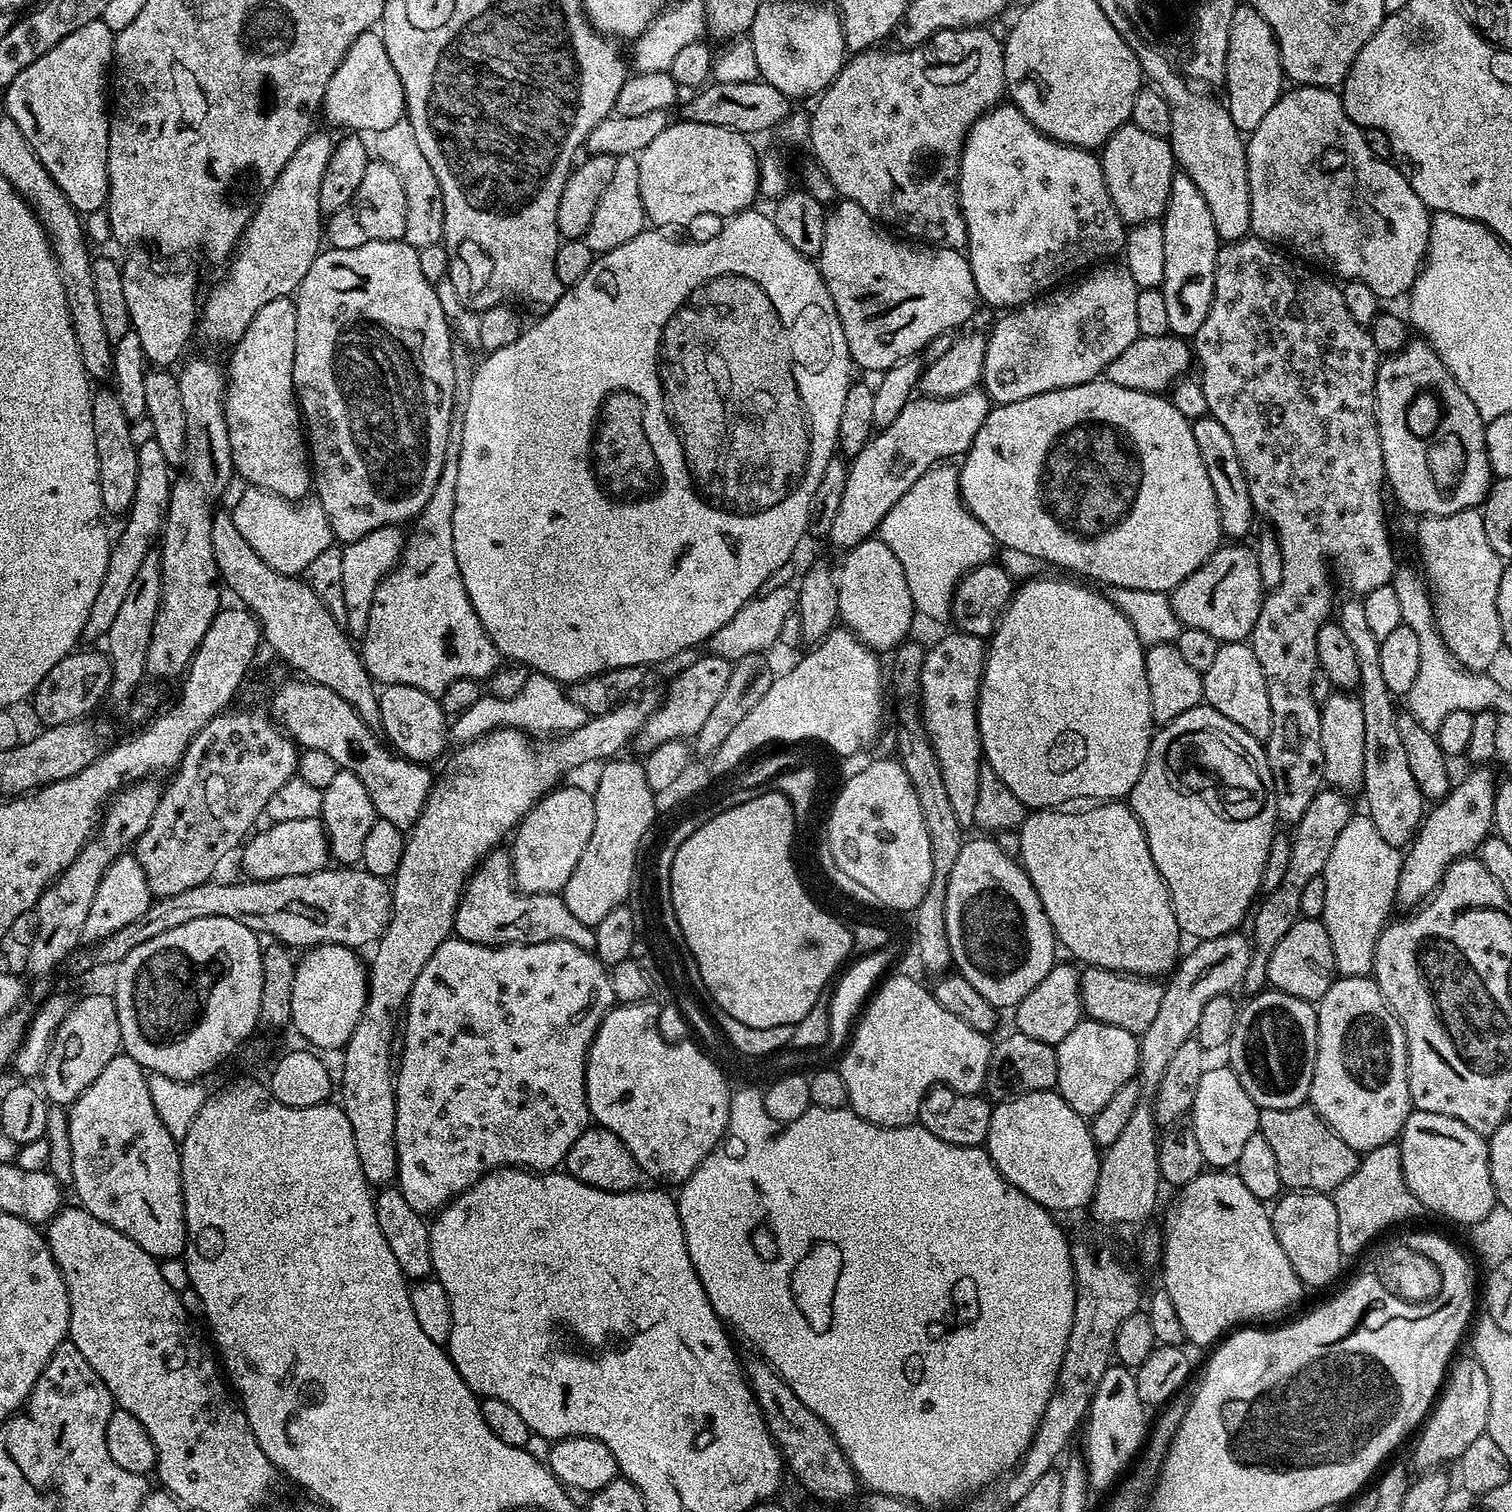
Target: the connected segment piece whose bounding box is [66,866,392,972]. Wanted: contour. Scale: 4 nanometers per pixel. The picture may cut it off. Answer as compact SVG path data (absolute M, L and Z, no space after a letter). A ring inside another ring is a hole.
M329 866L314 874L294 874L273 880L241 879L241 884L219 884L213 878L202 886L190 886L182 894L170 894L153 899L152 904L134 922L114 930L110 938L102 938L91 946L81 946L68 957L66 968L72 972L88 972L95 964L115 966L142 942L175 930L194 918L234 918L250 931L263 934L289 949L307 950L317 944L344 944L347 948L363 949L363 944L375 945L386 930L392 913L392 890L389 881L364 871L360 866Z

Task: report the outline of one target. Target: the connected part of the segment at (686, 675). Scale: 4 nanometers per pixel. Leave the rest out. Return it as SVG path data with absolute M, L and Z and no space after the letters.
M715 654L707 655L701 660L694 661L693 664L686 665L673 678L668 693L662 696L656 711L648 717L643 730L634 741L635 747L641 748L641 753L647 754L653 748L671 740L687 741L689 738L695 737L698 730L702 730L702 724L709 717L710 710L717 705L722 690L726 689L726 682L730 680L733 667L733 661L727 660L726 657Z

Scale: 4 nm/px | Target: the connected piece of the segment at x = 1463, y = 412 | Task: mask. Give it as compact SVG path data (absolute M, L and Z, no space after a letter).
M1423 338L1409 339L1398 351L1385 355L1376 375L1376 421L1382 442L1387 487L1396 500L1416 518L1449 516L1467 508L1479 509L1494 479L1486 454L1486 422L1466 398L1466 390L1454 382L1450 370Z

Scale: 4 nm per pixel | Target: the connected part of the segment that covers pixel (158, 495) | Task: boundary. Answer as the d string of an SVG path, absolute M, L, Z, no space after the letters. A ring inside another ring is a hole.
M151 438L142 439L136 445L138 454L138 482L134 486L134 498L132 505L128 507L124 529L120 537L115 537L114 543L108 550L106 562L106 578L102 578L102 586L98 586L98 595L94 597L94 606L90 606L90 615L86 618L83 639L103 641L108 635L110 625L113 624L118 610L122 610L122 601L126 599L126 593L138 574L139 567L146 558L146 554L153 551L160 539L164 521L168 514L168 503L174 483L173 465L166 462L158 442Z

